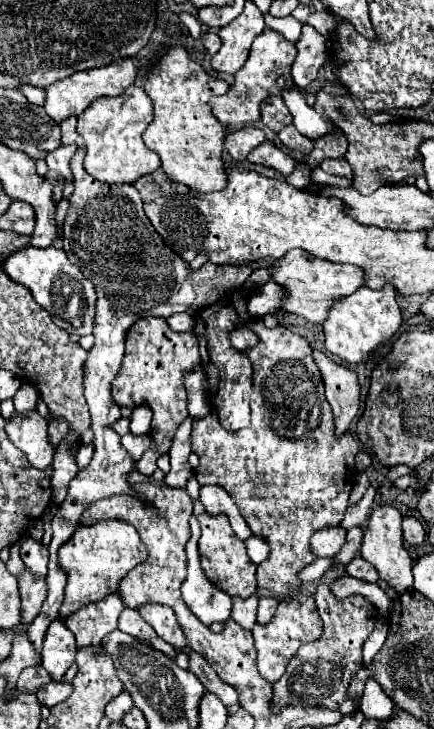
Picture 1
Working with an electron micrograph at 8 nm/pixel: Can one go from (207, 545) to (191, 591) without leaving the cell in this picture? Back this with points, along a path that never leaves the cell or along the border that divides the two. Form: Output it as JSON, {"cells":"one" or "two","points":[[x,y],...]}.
{"cells":"two","points":[[197,516],[201,526],[201,536],[197,543],[197,551],[202,570],[204,570],[212,584],[230,594],[231,597]]}

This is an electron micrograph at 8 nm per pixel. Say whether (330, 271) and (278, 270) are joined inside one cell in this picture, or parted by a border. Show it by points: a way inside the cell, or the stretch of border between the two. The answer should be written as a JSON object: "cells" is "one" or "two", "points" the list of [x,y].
{"cells":"one","points":[[320,272]]}

